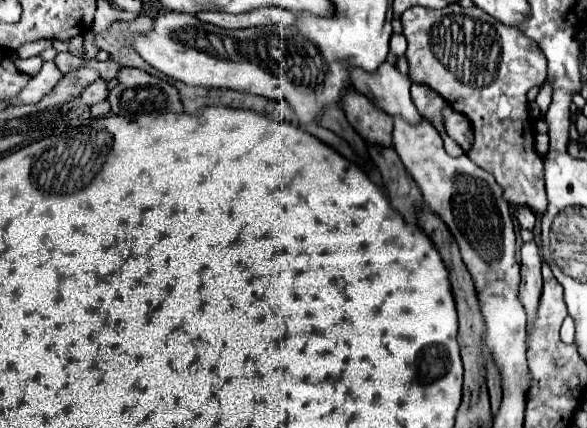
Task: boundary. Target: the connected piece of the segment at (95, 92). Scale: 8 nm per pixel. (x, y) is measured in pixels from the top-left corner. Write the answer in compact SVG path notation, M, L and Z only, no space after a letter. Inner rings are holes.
M97 79L91 85L87 85L79 95L81 103L83 105L93 105L93 103L99 103L99 101L107 99L107 87L105 85L107 85L107 81L103 81L103 79Z

